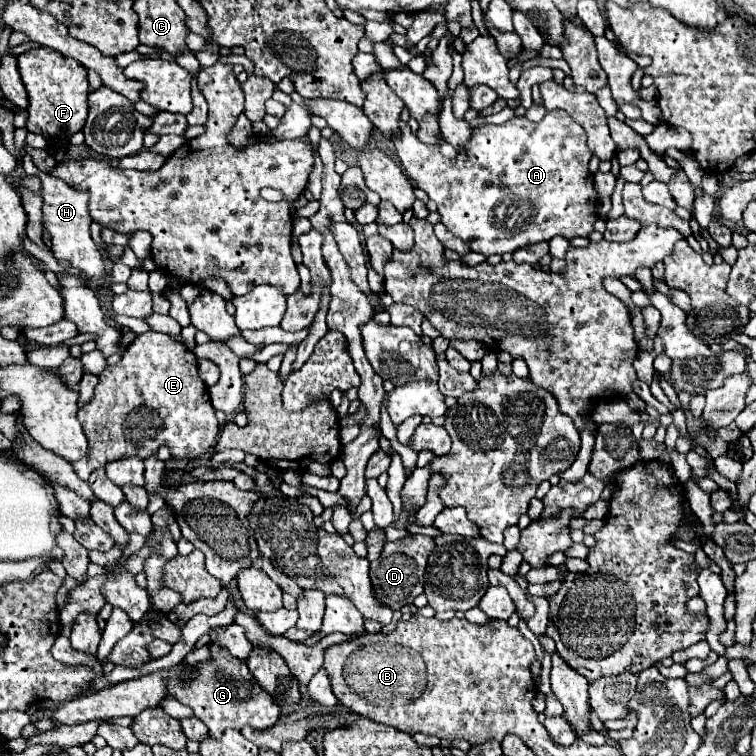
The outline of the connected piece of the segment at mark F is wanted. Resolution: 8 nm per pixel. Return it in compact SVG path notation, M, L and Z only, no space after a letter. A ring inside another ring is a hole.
M38 47L18 57L18 69L30 101L26 123L30 133L38 133L42 137L72 137L84 127L88 115L86 97L90 93L90 87L88 71L78 65L78 61L64 57L54 49Z

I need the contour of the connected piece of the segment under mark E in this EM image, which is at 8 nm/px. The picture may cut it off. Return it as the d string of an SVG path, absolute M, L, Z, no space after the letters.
M156 331L138 335L128 345L122 359L100 373L100 383L96 385L94 397L78 411L78 421L82 423L84 435L88 439L88 453L80 461L72 463L74 471L82 481L88 481L92 471L108 465L110 461L132 455L146 459L154 455L162 445L170 447L172 457L176 459L196 459L204 455L210 447L214 447L220 431L214 407L210 405L210 397L206 397L206 393L208 387L198 375L198 359L190 349L172 341L170 335Z

